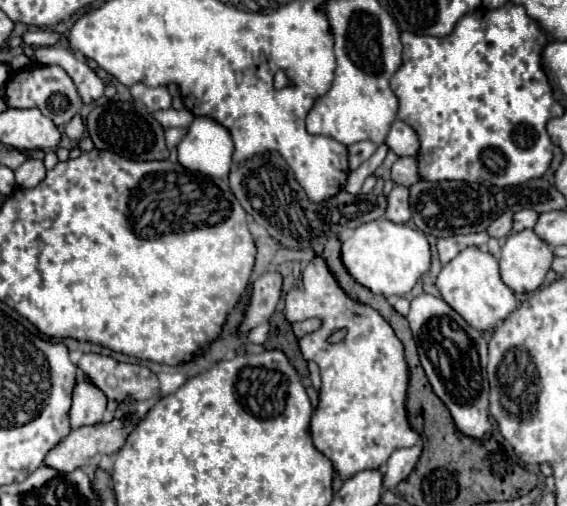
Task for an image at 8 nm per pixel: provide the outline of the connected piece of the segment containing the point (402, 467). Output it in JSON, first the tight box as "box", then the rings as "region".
{"box":[384,445,422,489],"region":[[[414,445],[414,447],[408,447],[408,449],[394,451],[390,455],[388,463],[384,465],[384,487],[392,489],[402,479],[406,479],[414,471],[414,467],[420,459],[420,453],[422,453],[422,445]]]}

